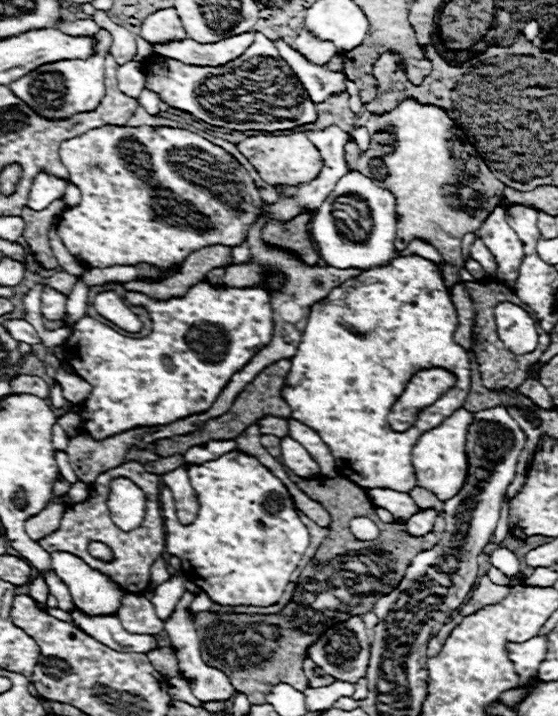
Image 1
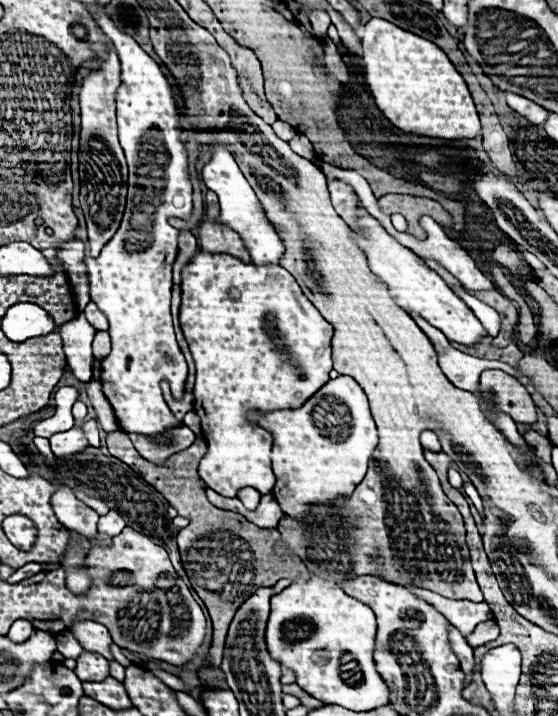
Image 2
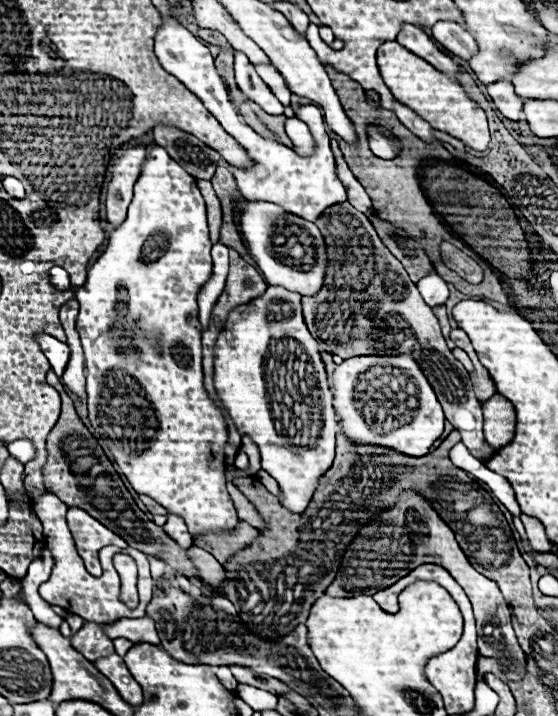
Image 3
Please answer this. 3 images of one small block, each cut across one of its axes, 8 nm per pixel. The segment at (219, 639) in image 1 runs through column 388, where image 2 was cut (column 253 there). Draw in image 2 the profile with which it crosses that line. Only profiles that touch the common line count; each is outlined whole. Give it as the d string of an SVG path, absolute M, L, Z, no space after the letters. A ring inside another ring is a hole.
M122 428L108 432L106 444L112 456L120 458L146 482L150 482L170 502L170 506L178 510L180 516L190 518L190 526L182 528L178 534L178 548L190 584L204 600L212 618L214 632L212 646L208 650L208 664L220 666L224 638L234 610L238 610L238 606L260 586L274 586L282 578L308 580L310 574L306 566L296 554L276 554L276 550L272 548L272 530L258 528L236 512L220 510L206 498L204 486L198 482L198 462L206 454L204 440L194 442L194 446L190 446L190 450L184 450L182 454L170 456L162 466L142 458Z

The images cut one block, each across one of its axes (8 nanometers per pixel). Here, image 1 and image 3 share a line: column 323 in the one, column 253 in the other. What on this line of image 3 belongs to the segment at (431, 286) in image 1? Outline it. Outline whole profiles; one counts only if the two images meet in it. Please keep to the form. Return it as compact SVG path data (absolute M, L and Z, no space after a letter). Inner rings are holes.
M268 286L268 290L256 298L254 302L248 302L246 306L238 306L238 310L230 312L230 318L222 330L222 336L218 338L218 346L216 346L216 358L214 358L214 388L226 408L226 412L230 414L230 418L234 420L238 432L244 436L248 434L258 446L260 446L260 454L262 454L262 468L278 482L280 490L284 492L284 502L282 506L288 508L290 512L302 514L318 486L320 476L332 466L334 460L334 436L336 436L336 416L334 416L334 408L332 408L332 394L326 382L326 370L322 366L320 360L320 350L318 350L318 342L310 336L304 318L302 318L302 308L300 308L300 294L290 294L290 290L282 290L280 286Z

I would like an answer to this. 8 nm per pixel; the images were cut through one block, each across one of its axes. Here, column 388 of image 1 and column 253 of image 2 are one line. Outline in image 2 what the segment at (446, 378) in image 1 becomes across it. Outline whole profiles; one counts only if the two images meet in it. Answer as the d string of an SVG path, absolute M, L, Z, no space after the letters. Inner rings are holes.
M350 376L326 382L302 408L250 412L248 420L270 430L274 436L272 470L278 488L274 486L272 494L274 498L278 496L282 512L294 520L302 520L310 506L334 506L336 498L350 496L364 478L368 458L378 442L366 394Z

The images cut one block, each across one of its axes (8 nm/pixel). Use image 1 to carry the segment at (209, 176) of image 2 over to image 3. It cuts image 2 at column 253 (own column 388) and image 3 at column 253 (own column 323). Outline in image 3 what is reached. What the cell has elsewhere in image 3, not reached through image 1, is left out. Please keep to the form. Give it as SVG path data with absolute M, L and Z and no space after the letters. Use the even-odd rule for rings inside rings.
M244 202L238 206L238 224L250 256L264 272L268 284L282 286L300 296L314 296L324 286L326 276L326 248L322 248L322 234L316 224L310 224L294 214L286 214L280 206L270 202Z

